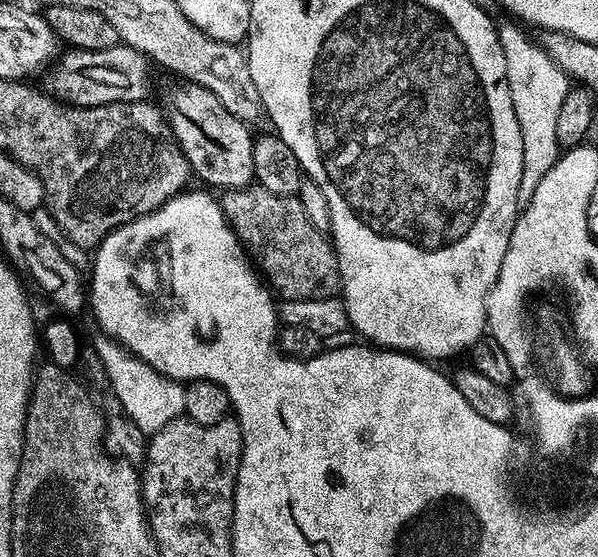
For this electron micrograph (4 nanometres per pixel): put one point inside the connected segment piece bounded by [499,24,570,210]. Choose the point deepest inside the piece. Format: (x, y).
(537, 86)

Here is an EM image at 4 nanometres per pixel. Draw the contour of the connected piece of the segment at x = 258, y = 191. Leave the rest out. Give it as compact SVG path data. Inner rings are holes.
M259 186L228 190L223 196L224 216L232 227L232 233L244 245L263 279L277 293L280 291L285 301L326 299L340 288L336 249L323 233L311 225L296 196L270 194L270 190Z

